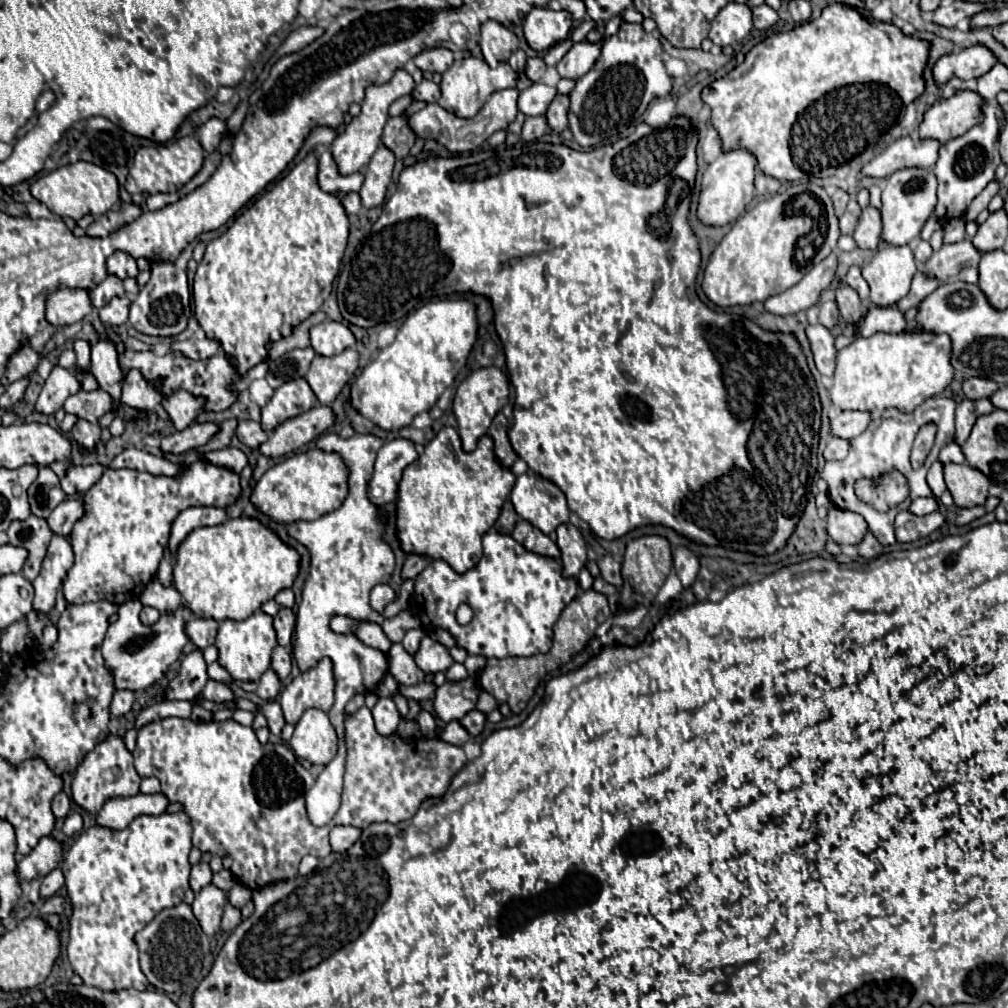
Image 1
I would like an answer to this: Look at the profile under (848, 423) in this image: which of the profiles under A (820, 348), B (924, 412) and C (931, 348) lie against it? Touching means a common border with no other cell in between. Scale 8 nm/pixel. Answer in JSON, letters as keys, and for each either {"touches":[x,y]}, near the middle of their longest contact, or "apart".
{"A":"apart","B":{"touches":[864,429]},"C":{"touches":[857,411]}}

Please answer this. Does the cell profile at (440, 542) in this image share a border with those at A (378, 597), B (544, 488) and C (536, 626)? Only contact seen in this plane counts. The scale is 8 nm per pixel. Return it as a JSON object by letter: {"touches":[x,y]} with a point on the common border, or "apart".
{"A":"apart","B":{"touches":[512,487]},"C":{"touches":[469,568]}}

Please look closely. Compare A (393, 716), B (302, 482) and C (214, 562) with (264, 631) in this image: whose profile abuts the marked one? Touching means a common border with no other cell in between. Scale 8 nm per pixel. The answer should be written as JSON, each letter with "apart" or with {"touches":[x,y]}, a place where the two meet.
{"A":"apart","B":"apart","C":{"touches":[240,620]}}

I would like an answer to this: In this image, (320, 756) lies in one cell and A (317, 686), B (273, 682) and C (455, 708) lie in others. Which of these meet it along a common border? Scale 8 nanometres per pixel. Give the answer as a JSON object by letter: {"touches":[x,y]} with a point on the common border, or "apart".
{"A":{"touches":[310,708]},"B":"apart","C":"apart"}

